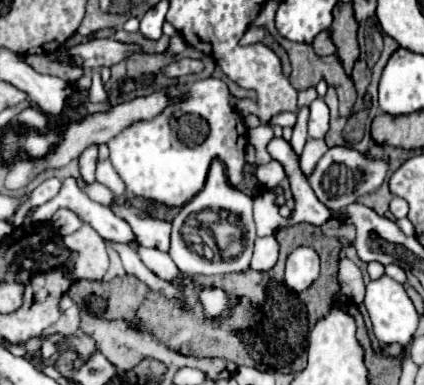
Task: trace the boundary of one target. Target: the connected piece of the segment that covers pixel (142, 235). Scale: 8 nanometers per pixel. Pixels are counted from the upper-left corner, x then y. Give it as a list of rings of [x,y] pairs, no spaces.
[[[115,206],[111,210],[121,216],[137,236],[137,242],[147,248],[159,248],[163,252],[169,250],[169,234],[171,234],[171,222],[157,220],[157,218],[139,218],[137,212],[129,206]]]

